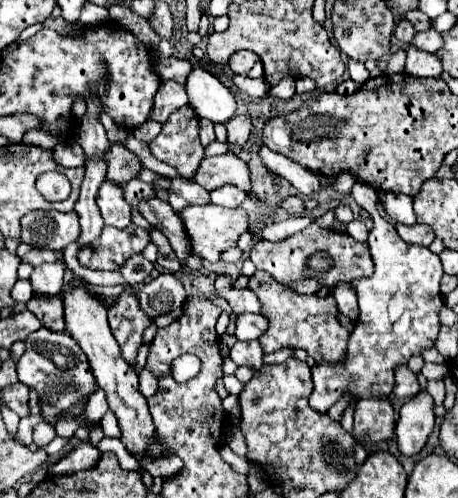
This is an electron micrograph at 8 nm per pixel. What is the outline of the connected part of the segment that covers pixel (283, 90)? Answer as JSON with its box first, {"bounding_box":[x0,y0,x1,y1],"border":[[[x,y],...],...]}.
{"bounding_box":[269,75,295,99],"border":[[[285,75],[279,85],[271,87],[269,95],[275,97],[275,99],[291,99],[295,95],[295,77],[293,75]]]}

